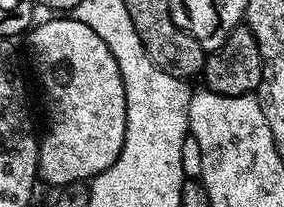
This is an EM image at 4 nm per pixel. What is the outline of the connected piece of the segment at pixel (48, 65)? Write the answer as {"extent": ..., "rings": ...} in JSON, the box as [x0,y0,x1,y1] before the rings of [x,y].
{"extent":[31,16,127,188],"rings":[[[51,16],[48,22],[36,25],[31,34],[31,58],[47,97],[47,131],[39,138],[39,173],[52,188],[68,186],[74,182],[87,182],[95,178],[105,168],[112,166],[125,144],[125,124],[127,123],[127,101],[125,84],[121,80],[121,68],[105,48],[105,40],[81,24],[74,16]]]}

